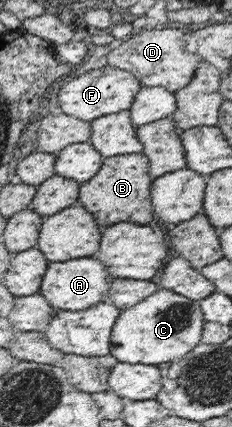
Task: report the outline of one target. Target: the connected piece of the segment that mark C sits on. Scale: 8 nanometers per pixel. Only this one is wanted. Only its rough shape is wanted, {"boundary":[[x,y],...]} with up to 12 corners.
{"boundary":[[158,287],[121,310],[110,354],[177,362],[201,343],[199,300]]}

